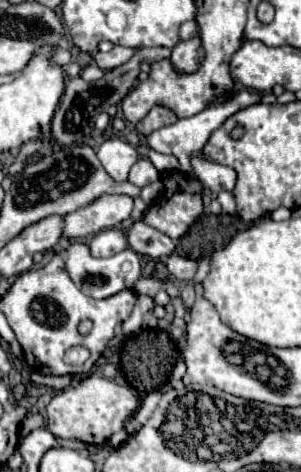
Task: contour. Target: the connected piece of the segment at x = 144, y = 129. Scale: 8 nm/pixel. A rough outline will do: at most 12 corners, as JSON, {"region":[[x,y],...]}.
{"region":[[153,107],[135,127],[141,135],[171,125],[177,115]]}

